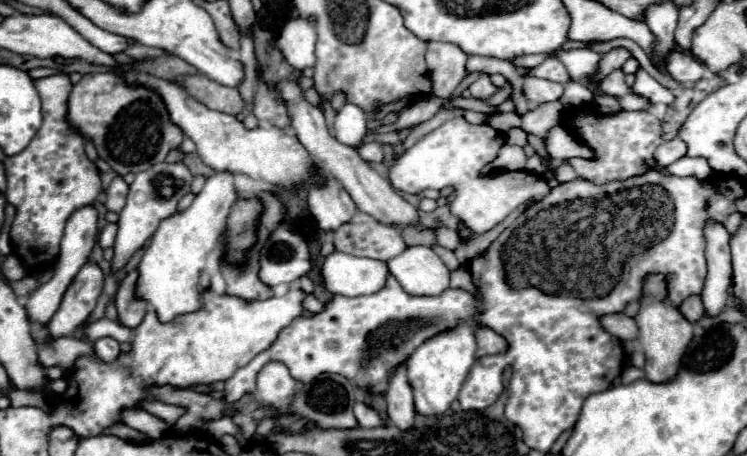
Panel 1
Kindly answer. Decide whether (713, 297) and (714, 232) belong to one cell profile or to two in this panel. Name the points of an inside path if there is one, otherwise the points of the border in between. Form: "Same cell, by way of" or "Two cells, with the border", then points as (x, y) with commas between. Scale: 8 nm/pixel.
Same cell, by way of (719, 265)

